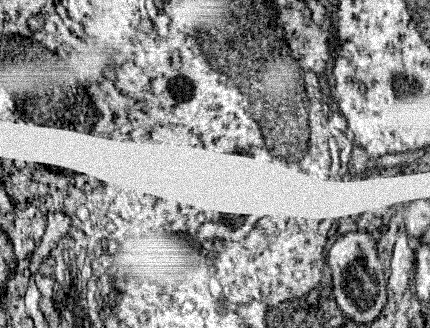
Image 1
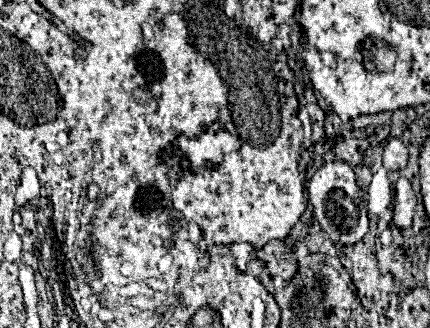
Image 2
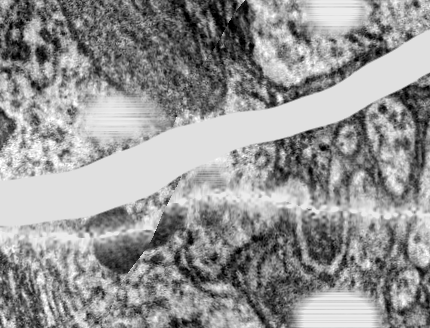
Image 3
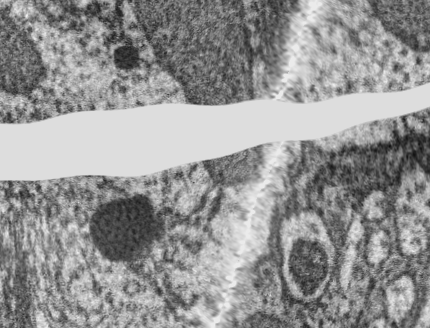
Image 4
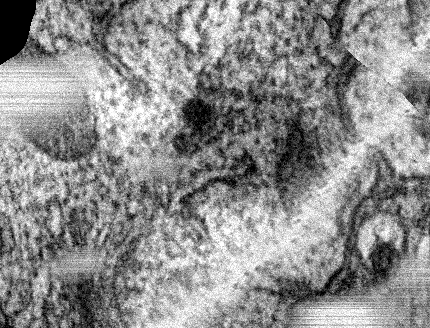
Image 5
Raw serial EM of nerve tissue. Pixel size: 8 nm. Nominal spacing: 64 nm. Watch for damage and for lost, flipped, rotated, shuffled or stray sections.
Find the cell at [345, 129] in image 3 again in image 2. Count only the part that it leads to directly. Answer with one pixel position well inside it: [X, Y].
[396, 154]

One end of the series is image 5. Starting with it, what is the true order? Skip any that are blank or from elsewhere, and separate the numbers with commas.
5, 2, 1, 4, 3

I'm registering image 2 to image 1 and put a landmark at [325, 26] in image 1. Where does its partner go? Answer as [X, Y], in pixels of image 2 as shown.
[291, 4]

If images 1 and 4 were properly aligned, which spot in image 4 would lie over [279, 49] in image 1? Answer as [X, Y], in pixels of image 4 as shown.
[223, 15]

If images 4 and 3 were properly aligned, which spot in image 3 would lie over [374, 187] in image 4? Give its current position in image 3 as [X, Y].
[345, 127]

